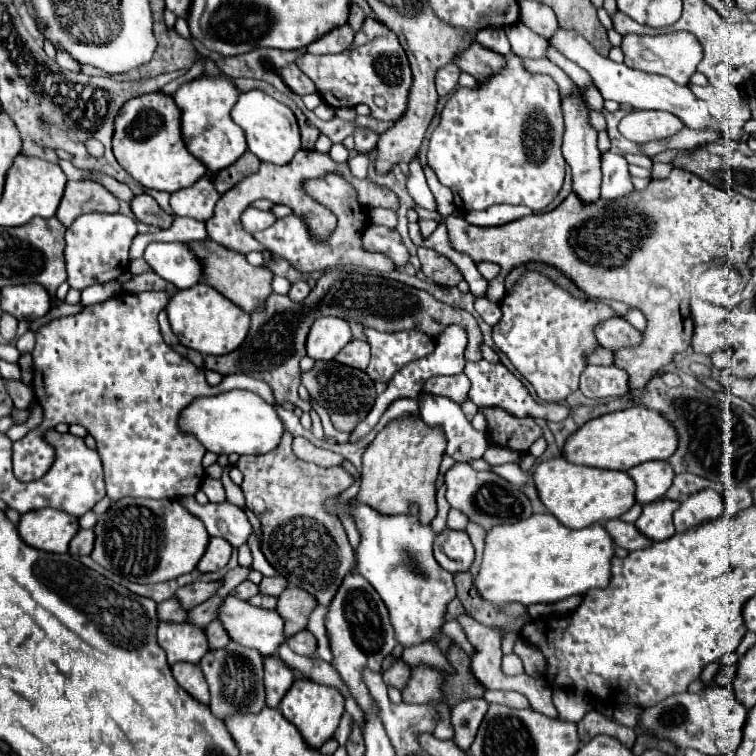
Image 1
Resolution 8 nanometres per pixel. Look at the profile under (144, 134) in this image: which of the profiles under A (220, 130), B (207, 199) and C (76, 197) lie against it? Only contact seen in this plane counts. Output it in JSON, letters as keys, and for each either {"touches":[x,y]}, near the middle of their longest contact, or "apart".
{"A":{"touches":[184,139]},"B":{"touches":[192,184]},"C":"apart"}

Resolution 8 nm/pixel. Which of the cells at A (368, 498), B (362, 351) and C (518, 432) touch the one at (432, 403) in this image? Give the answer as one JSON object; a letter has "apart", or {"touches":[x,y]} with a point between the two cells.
{"A":{"touches":[438,429]},"B":"apart","C":{"touches":[488,437]}}

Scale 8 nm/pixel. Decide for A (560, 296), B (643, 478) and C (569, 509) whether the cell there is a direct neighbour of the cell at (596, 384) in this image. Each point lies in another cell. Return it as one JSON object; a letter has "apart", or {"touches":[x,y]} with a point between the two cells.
{"A":{"touches":[580,376]},"B":"apart","C":"apart"}

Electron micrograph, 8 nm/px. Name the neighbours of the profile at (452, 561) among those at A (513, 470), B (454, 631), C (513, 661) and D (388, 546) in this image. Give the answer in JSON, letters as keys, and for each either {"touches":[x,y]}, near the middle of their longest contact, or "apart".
{"A":"apart","B":"apart","C":"apart","D":{"touches":[435,557]}}

